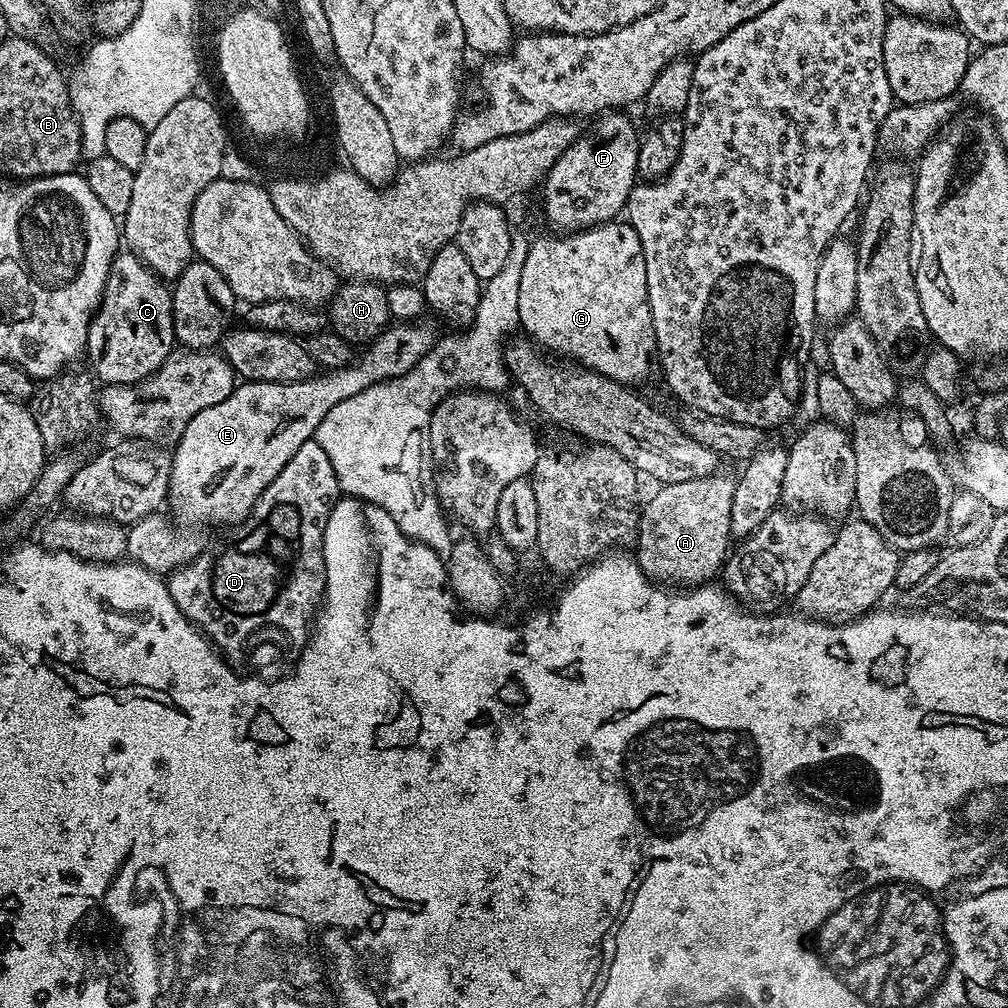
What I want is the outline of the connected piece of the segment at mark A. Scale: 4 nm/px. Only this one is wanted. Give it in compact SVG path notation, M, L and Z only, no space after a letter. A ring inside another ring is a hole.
M720 475L660 484L649 500L647 497L634 537L634 559L649 580L661 586L699 586L717 579L734 540L730 530L730 506L736 489L733 477Z

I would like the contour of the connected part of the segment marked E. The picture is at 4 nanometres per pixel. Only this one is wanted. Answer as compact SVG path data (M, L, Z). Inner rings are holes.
M424 322L393 323L385 328L382 335L367 345L365 352L368 353L365 356L361 355L347 368L328 370L309 380L301 380L298 384L257 380L240 382L230 394L230 398L218 402L218 406L206 406L206 410L194 414L194 418L190 418L179 433L180 441L172 452L172 473L166 501L167 507L169 509L172 507L171 515L188 526L204 526L200 524L239 526L251 514L252 507L256 505L266 486L270 486L270 482L274 482L274 478L282 474L286 462L290 462L290 458L298 454L298 446L315 437L322 418L326 418L326 414L330 414L330 410L334 410L338 402L358 395L371 384L391 380L393 376L401 376L414 368L419 368L422 358L438 339L438 332L430 325L420 323Z

